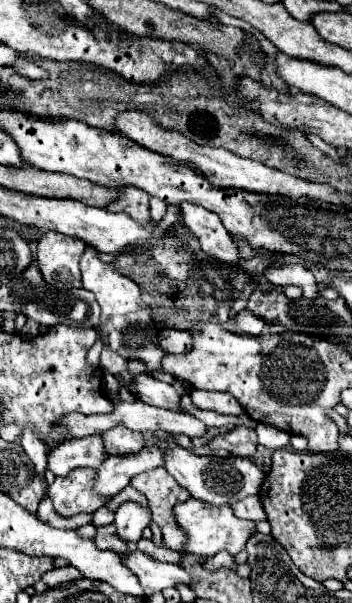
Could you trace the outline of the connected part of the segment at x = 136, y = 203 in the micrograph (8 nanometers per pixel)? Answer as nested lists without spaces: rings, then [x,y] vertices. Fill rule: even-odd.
[[[120,187],[118,189],[118,197],[106,209],[112,209],[114,213],[126,211],[136,221],[140,221],[144,225],[148,221],[148,217],[150,217],[148,199],[150,199],[148,193],[144,193],[144,191],[136,189],[136,187]]]

